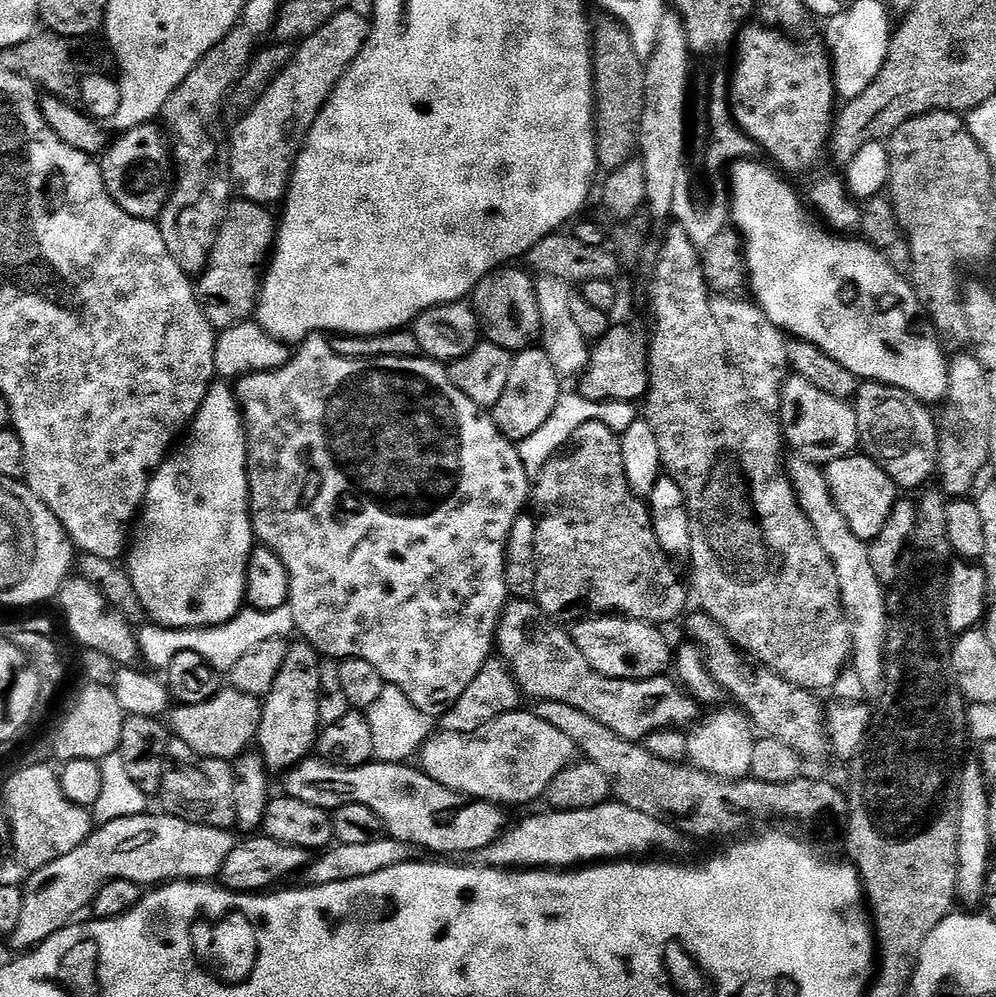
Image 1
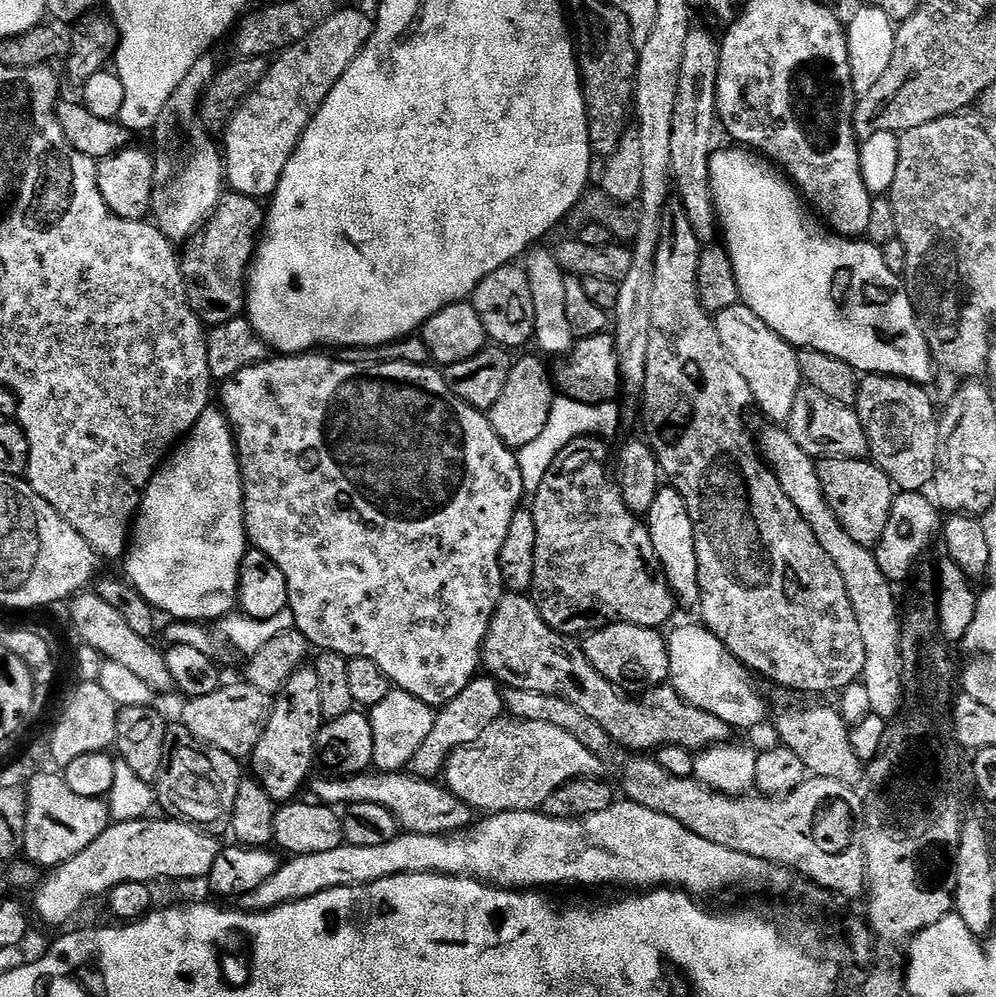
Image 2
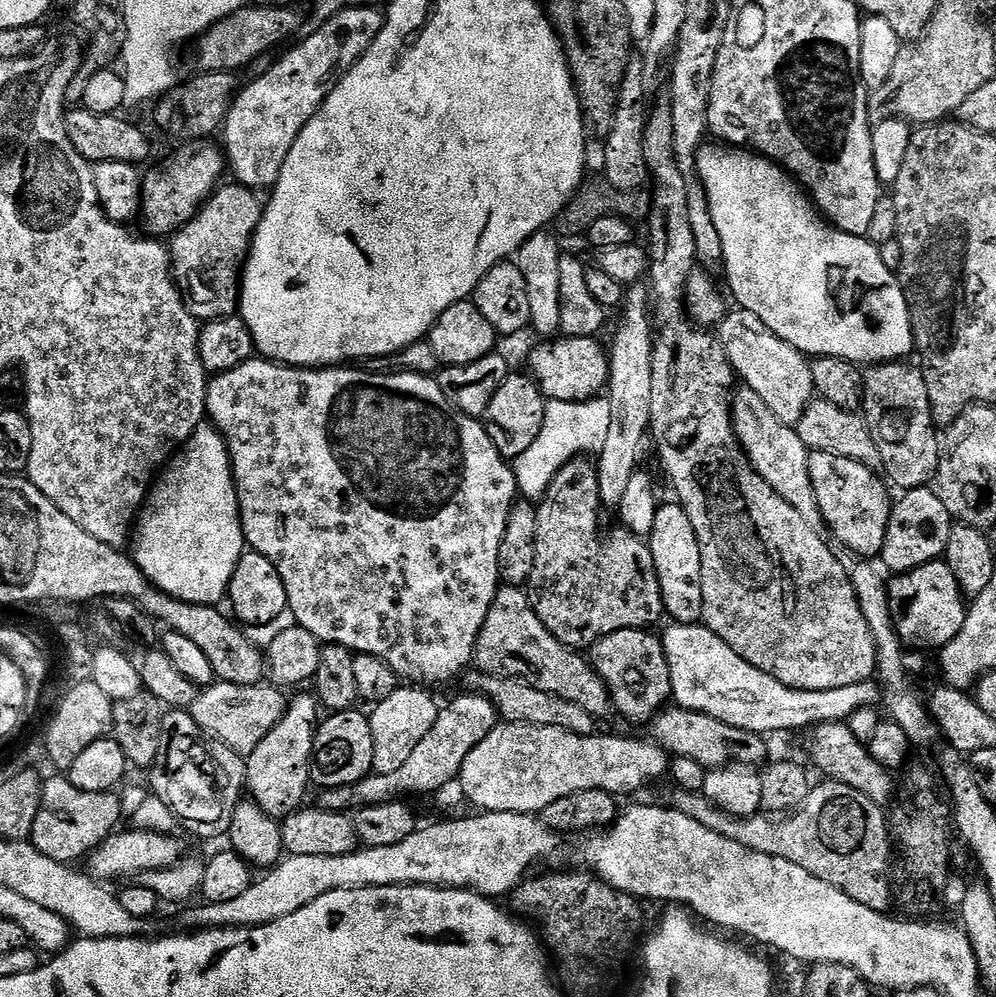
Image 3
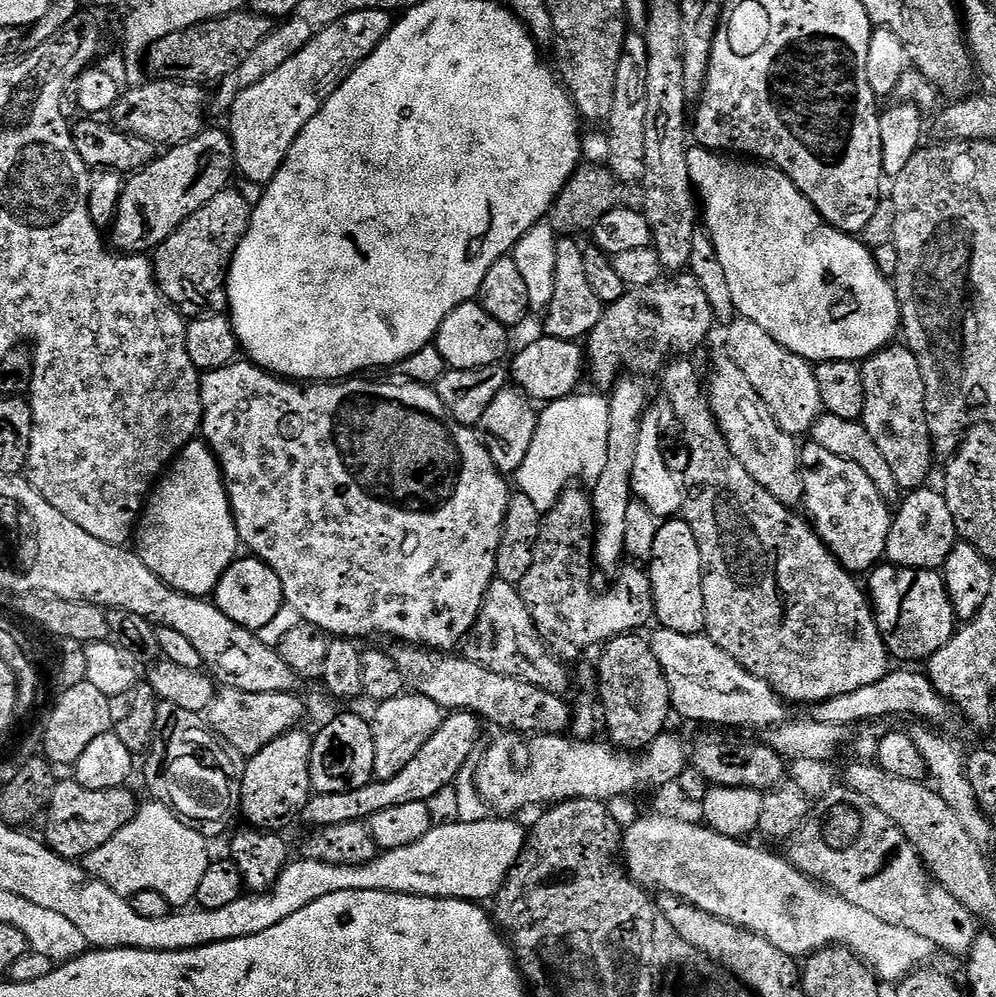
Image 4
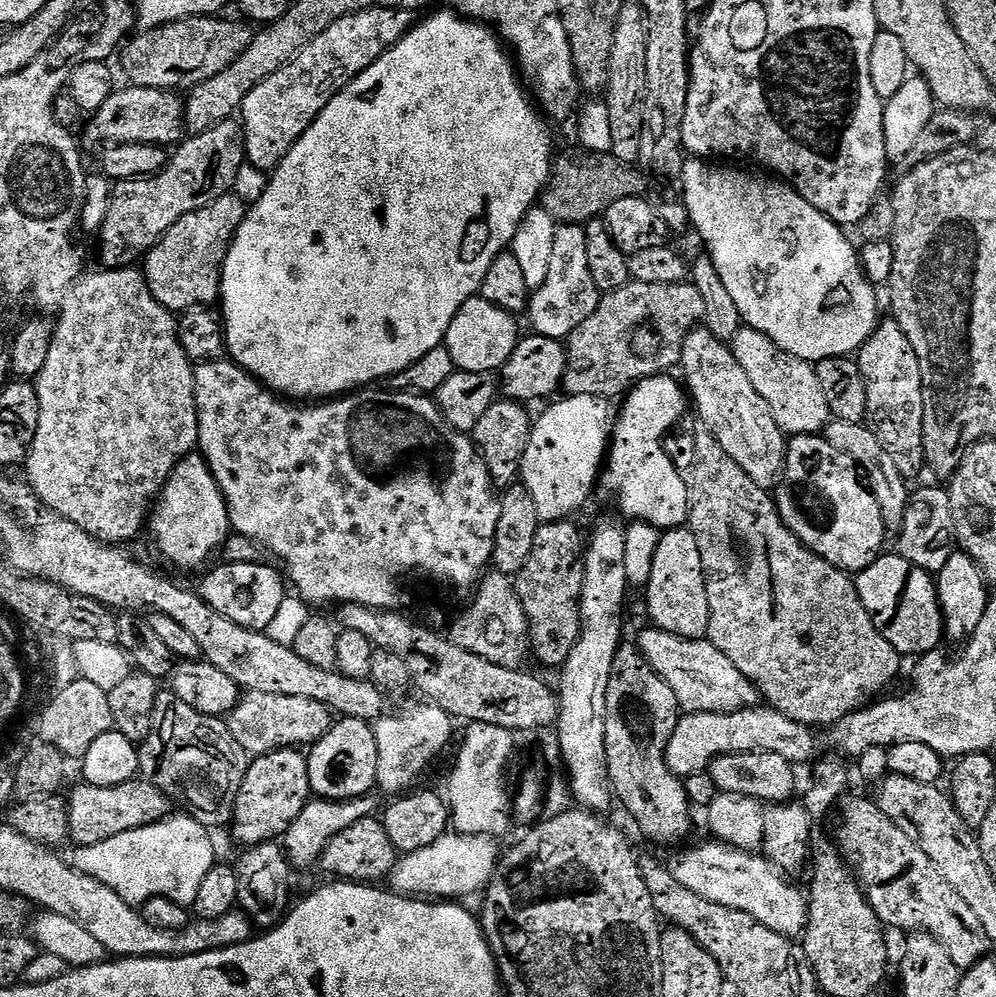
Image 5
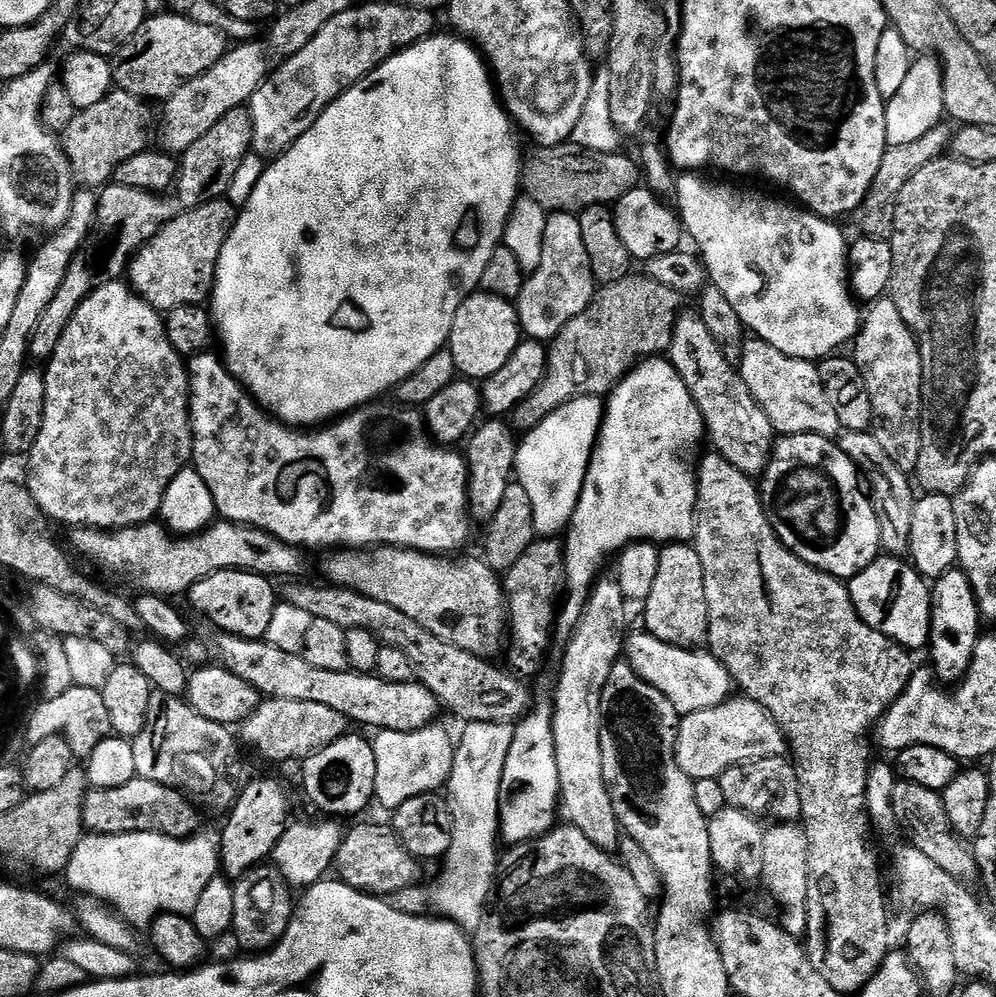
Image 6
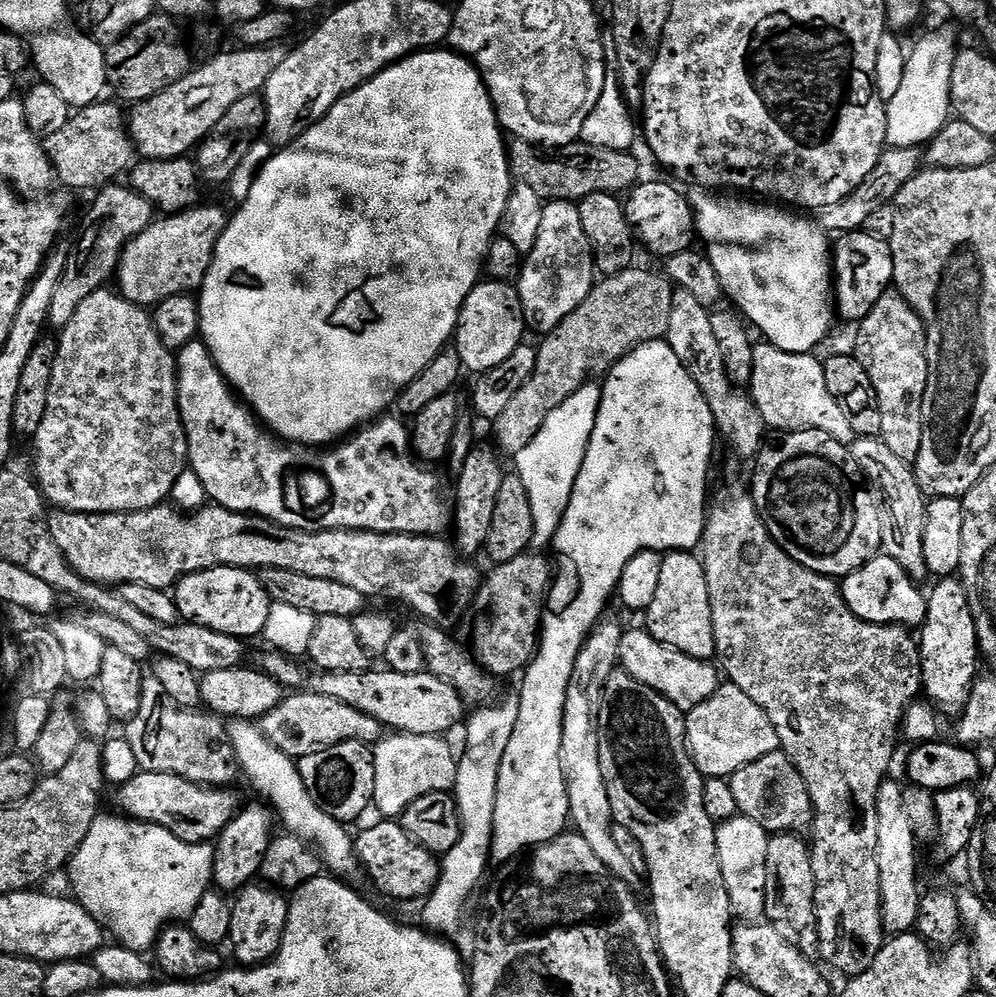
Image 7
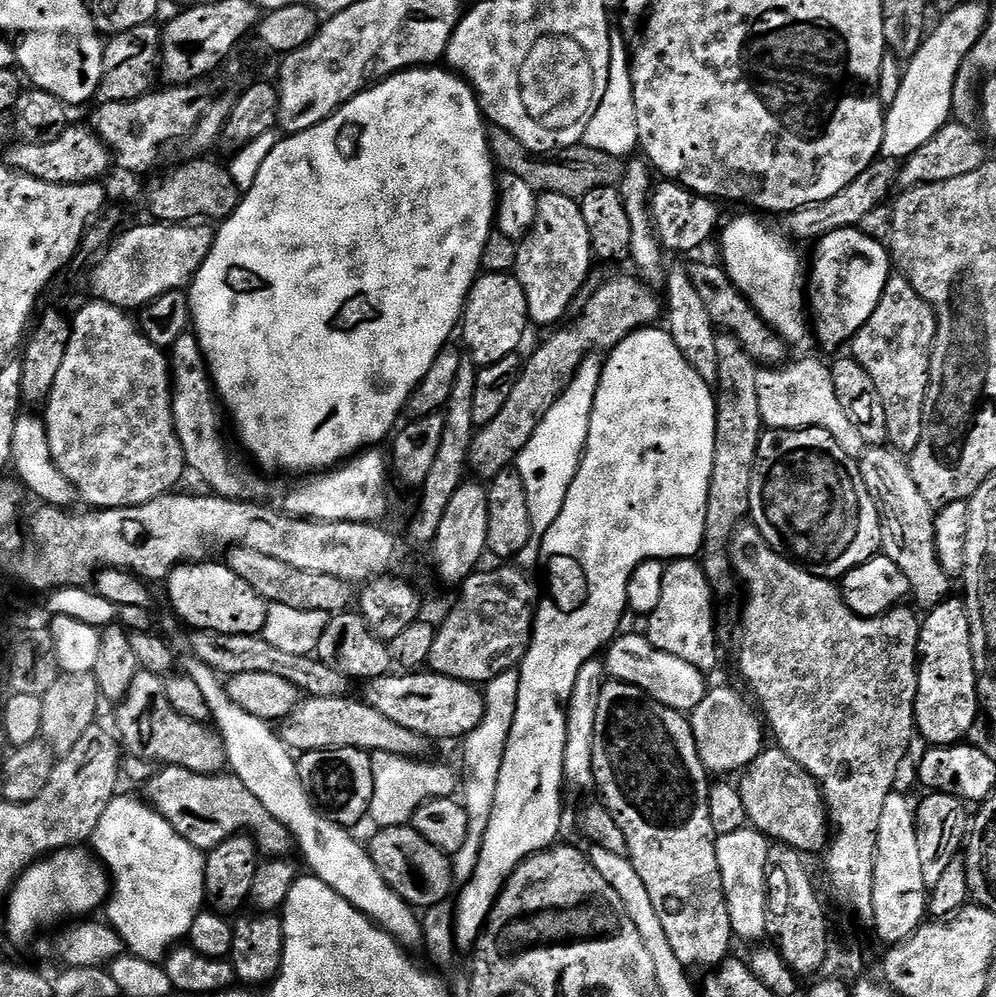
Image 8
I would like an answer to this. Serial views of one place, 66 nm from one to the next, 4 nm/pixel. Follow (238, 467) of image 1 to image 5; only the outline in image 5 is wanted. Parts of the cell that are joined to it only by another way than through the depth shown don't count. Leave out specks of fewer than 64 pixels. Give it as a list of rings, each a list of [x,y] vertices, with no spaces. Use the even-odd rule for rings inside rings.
[[[193,454],[182,458],[178,466],[164,483],[164,489],[150,513],[146,524],[152,531],[152,540],[156,548],[176,568],[203,569],[212,551],[223,545],[230,535],[228,507],[222,490],[204,461],[204,457]]]

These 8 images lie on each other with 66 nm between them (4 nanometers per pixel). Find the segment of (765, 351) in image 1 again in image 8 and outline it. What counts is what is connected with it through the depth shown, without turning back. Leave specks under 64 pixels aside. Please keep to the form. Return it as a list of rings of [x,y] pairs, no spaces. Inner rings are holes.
[[[800,360],[787,366],[768,366],[758,374],[758,410],[763,427],[768,430],[802,430],[821,428],[826,430],[846,450],[846,454],[861,457],[866,451],[862,434],[842,411],[838,394],[834,394],[832,369],[820,360]]]

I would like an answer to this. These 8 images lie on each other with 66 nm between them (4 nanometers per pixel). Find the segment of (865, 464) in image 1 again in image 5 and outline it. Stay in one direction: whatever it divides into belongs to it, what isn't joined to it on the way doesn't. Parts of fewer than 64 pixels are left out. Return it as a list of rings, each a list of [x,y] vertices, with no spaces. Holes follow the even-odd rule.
[[[820,434],[793,436],[787,445],[782,479],[774,492],[785,526],[830,566],[849,574],[866,570],[885,551],[886,529],[876,496],[862,479],[860,469]]]

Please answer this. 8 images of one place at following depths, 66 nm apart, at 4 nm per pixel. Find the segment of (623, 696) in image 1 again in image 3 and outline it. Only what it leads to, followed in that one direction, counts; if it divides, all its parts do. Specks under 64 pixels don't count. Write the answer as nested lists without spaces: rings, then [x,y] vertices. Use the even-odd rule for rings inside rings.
[[[501,586],[496,591],[490,614],[478,634],[474,664],[487,676],[503,676],[509,680],[521,680],[534,690],[546,690],[546,694],[558,694],[566,702],[582,706],[592,716],[603,718],[613,711],[608,685],[596,673],[587,659],[575,648],[568,648],[546,626],[532,608],[528,593],[520,586]],[[668,706],[657,712],[656,719],[651,721],[651,728],[651,739],[666,752],[673,757],[694,758],[694,762],[698,762],[698,766],[702,766],[705,770],[726,768],[730,762],[760,766],[769,759],[768,744],[764,741],[767,739],[761,733],[726,726],[726,722],[710,718],[710,714],[686,710],[679,706]]]

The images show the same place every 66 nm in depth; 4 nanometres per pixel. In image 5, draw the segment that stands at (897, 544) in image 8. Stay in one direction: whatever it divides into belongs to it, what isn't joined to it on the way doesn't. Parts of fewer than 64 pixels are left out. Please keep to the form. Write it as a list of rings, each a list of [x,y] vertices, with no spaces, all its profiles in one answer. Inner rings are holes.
[[[833,418],[828,421],[828,426],[822,435],[825,440],[830,442],[830,446],[842,449],[866,477],[872,493],[876,496],[878,506],[882,510],[882,522],[885,529],[899,530],[910,499],[910,484],[902,474],[898,474],[898,469],[895,468],[890,454],[886,454],[886,450],[882,450],[882,442],[878,442],[871,427],[864,422],[846,422]]]

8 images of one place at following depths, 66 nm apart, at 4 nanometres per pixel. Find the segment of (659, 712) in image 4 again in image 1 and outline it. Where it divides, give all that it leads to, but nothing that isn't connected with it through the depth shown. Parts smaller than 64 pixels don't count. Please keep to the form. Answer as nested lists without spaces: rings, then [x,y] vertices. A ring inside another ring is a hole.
[[[605,614],[585,618],[571,629],[570,635],[573,642],[582,650],[586,662],[598,674],[618,678],[619,680],[645,680],[655,676],[665,675],[674,660],[673,649],[668,649],[668,640],[663,636],[661,629],[655,624],[648,624],[645,620],[631,620],[628,616]]]

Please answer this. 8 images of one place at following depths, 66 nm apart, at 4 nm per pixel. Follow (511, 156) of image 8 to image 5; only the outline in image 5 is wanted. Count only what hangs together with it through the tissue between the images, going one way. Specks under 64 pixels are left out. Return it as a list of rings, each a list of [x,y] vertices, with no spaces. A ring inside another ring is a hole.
[[[575,150],[565,156],[557,155],[552,165],[552,177],[542,193],[542,206],[560,224],[585,225],[589,220],[603,217],[614,202],[631,196],[644,196],[649,191],[648,177],[639,167],[624,164],[606,152]]]

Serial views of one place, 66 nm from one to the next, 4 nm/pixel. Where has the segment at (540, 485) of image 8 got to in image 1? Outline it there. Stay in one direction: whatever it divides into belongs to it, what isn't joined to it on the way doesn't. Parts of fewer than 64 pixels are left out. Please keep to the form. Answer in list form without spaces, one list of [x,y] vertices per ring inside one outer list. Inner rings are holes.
[[[572,390],[569,396],[568,393],[561,395],[558,406],[554,406],[554,414],[550,414],[550,418],[546,418],[545,424],[535,434],[530,434],[530,438],[519,441],[522,466],[526,466],[529,477],[539,476],[540,471],[548,464],[549,460],[567,445],[574,433],[582,430],[582,426],[586,426],[586,422],[602,422],[606,426],[610,426],[610,430],[614,430],[617,434],[630,430],[632,423],[638,419],[636,408],[635,403],[626,400],[594,402],[590,398],[581,396],[576,390]]]

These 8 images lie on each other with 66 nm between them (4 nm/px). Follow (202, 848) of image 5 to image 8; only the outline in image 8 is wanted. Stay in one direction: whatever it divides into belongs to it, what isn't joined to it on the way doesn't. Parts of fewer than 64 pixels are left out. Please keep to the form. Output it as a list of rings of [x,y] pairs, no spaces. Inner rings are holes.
[[[118,794],[106,806],[106,814],[98,821],[90,841],[90,848],[104,865],[110,877],[110,895],[106,901],[107,923],[122,938],[127,951],[146,962],[159,964],[187,937],[194,918],[205,907],[204,858],[201,849],[190,846],[170,822],[143,799]]]

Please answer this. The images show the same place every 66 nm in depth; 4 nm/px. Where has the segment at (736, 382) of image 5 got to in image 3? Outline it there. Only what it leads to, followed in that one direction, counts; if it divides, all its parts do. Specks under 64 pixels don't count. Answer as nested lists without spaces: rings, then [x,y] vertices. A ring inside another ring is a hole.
[[[740,386],[735,389],[732,398],[732,429],[736,431],[738,442],[749,462],[754,466],[754,470],[758,470],[758,474],[762,474],[762,478],[766,478],[770,490],[786,498],[786,502],[790,502],[790,506],[798,510],[798,515],[805,522],[810,522],[814,531],[823,533],[825,527],[822,510],[818,510],[814,482],[810,482],[810,453],[795,427],[778,422],[770,406],[766,406],[766,402],[762,402],[762,398],[754,394],[754,390]]]

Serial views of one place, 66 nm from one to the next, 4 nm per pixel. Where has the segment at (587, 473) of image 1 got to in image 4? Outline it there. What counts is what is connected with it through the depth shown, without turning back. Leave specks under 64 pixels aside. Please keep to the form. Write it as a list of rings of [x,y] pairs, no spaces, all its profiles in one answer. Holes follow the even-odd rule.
[[[569,486],[562,495],[558,498],[558,502],[553,508],[546,513],[543,513],[540,521],[540,533],[538,534],[538,542],[536,543],[536,549],[534,550],[534,566],[530,566],[529,573],[526,574],[526,578],[522,578],[522,582],[519,584],[520,593],[522,594],[522,602],[526,602],[526,610],[530,610],[530,618],[534,618],[534,624],[538,630],[540,637],[547,642],[548,647],[552,649],[554,655],[559,656],[561,660],[565,662],[573,662],[579,658],[583,652],[588,652],[592,647],[603,646],[608,641],[614,639],[616,636],[626,636],[629,634],[639,633],[640,628],[644,628],[649,623],[650,625],[655,621],[656,611],[654,610],[654,586],[650,582],[648,577],[648,569],[644,566],[632,566],[636,568],[628,568],[629,566],[621,567],[620,571],[616,573],[614,577],[613,586],[609,592],[595,592],[592,589],[592,576],[594,577],[594,561],[592,558],[592,541],[596,539],[596,512],[592,508],[592,498],[587,491],[584,492],[580,486]]]

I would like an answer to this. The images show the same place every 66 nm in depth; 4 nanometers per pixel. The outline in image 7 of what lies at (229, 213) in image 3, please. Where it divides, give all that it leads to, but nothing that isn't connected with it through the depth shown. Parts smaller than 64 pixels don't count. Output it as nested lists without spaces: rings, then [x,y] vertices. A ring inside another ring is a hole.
[[[207,202],[186,212],[153,219],[152,224],[142,230],[142,234],[125,246],[120,256],[120,295],[141,306],[155,306],[166,298],[195,293],[210,270],[216,247],[229,219],[229,213]]]

